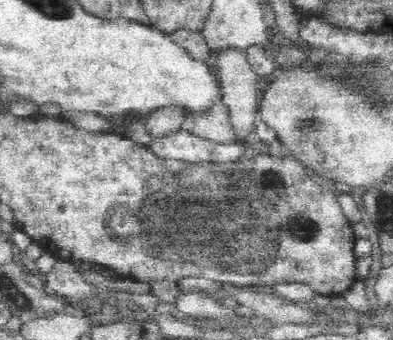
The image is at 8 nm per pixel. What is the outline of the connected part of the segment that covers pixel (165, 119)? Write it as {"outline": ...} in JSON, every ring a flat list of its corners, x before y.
{"outline":[[168,104,152,108,152,111,149,111,144,119,146,128,154,136,161,136,178,131,189,114,186,106]]}

